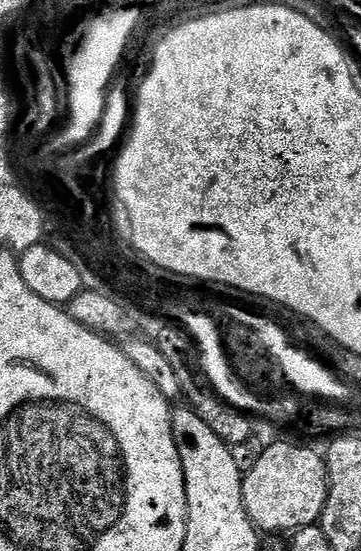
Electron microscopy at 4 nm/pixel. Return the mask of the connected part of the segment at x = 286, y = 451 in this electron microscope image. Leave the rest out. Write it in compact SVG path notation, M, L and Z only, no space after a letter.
M278 441L268 446L255 459L254 466L245 470L242 498L251 523L263 534L282 535L285 529L297 531L319 524L328 499L325 456L319 450L317 453L306 445L293 445L290 441Z

